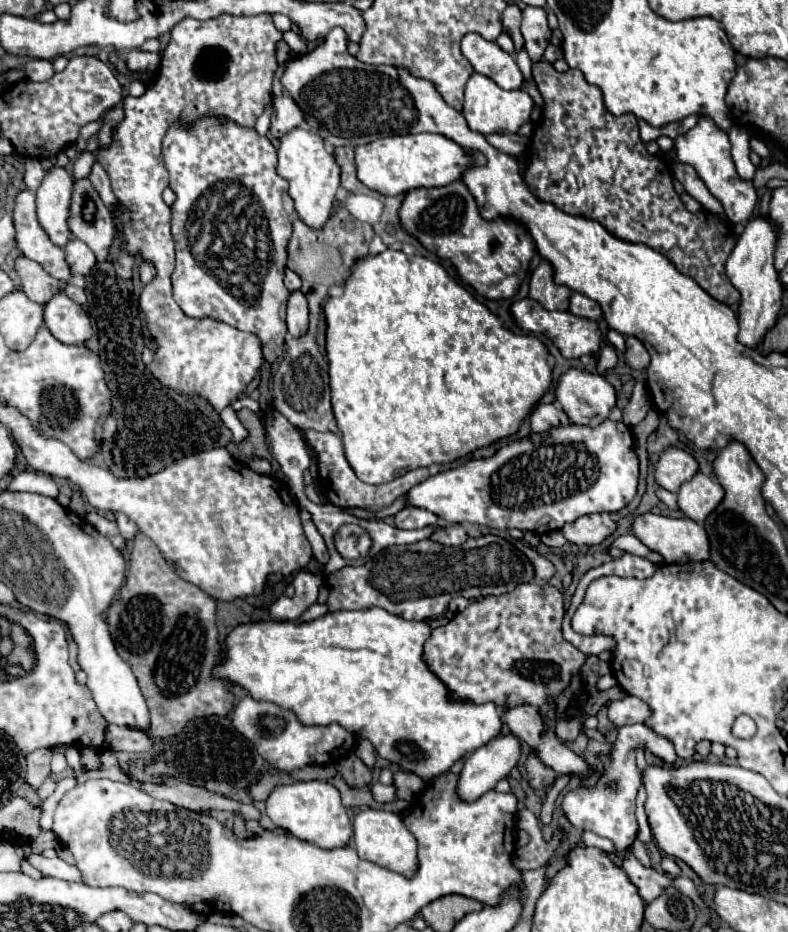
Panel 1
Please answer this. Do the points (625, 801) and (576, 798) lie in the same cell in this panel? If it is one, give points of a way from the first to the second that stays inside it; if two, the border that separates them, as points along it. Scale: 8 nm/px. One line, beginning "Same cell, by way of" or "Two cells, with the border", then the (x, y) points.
Same cell, by way of (607, 819), (581, 809)

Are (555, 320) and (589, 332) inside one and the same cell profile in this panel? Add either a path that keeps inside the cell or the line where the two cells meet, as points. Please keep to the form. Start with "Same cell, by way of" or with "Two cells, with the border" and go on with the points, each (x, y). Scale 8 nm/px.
Same cell, by way of (562, 331)

